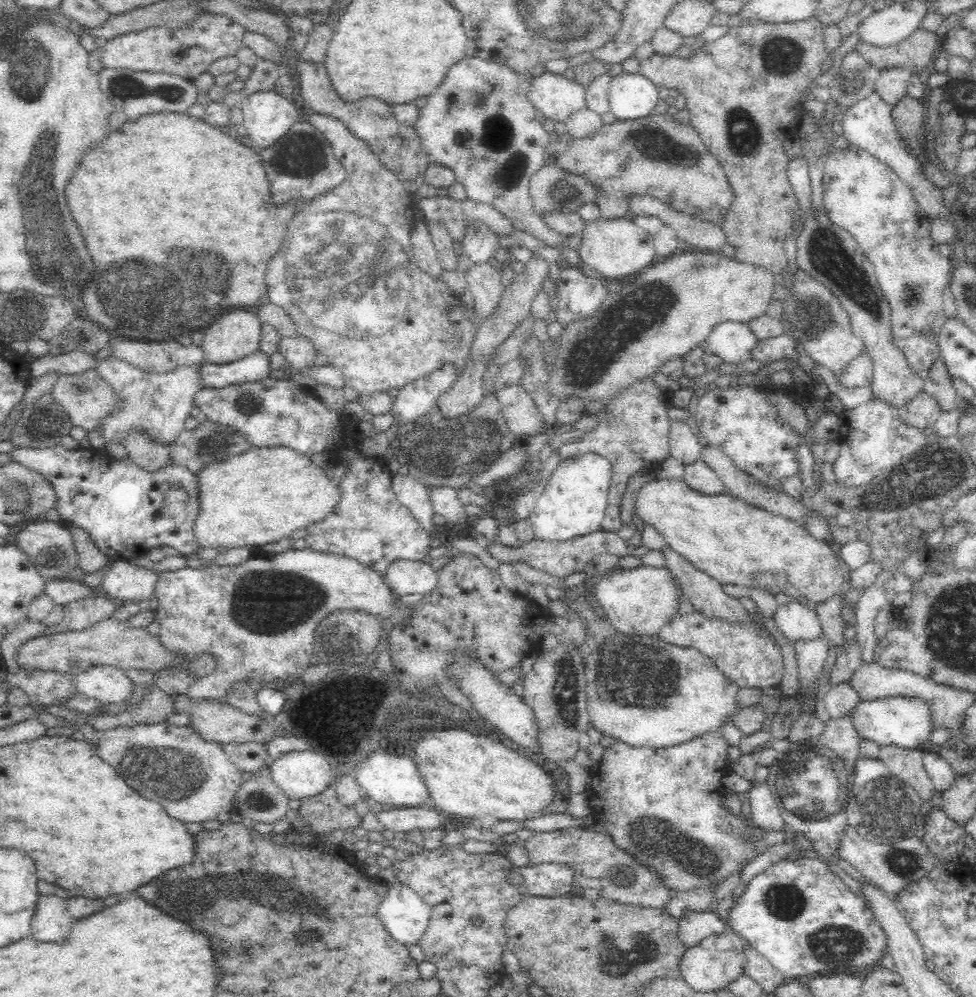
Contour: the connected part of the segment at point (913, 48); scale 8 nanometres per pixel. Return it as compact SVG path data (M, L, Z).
M921 27L908 38L895 45L878 46L865 40L859 40L854 50L870 63L881 69L902 67L916 74L933 64L932 55L939 44L939 36Z

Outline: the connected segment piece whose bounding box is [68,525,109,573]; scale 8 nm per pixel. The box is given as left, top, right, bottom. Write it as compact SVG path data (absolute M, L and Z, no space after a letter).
M68 525L75 549L79 556L79 566L85 573L101 570L109 564L109 557L104 554L86 531L74 525Z

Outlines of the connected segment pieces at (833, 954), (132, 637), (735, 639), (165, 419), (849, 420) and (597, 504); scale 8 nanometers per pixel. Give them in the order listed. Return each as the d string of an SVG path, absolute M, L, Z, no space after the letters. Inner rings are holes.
M786 857L779 860L776 864L768 865L765 870L754 876L748 886L745 887L740 896L736 897L730 910L726 914L725 926L729 930L736 931L745 942L750 945L760 956L764 957L778 972L781 972L788 980L808 979L816 973L824 972L824 970L834 970L834 972L862 972L880 963L883 951L888 948L887 936L885 935L882 925L875 917L873 910L868 904L865 904L862 896L850 891L847 885L828 868L825 860L818 858L800 857L798 860L787 860Z
M115 618L104 620L82 631L68 631L52 636L32 638L18 649L18 664L32 669L59 671L74 676L88 672L94 666L112 666L118 670L148 670L156 678L162 672L185 672L192 680L210 675L216 669L215 659L206 653L198 657L186 657L179 650L168 650L159 640L159 634L149 634L146 628L132 627L126 621Z
M760 609L756 614L751 614L747 611L747 616L749 616L748 621L730 623L730 621L720 619L719 617L706 617L704 613L696 610L684 616L676 614L672 620L659 631L658 636L666 643L697 648L699 652L702 652L702 654L712 660L712 663L726 679L730 679L730 681L740 689L748 687L762 690L763 688L770 688L770 686L778 688L780 680L782 680L782 676L784 676L782 652L780 652L776 640L774 640L770 632L764 627L764 616L762 612L760 612Z
M108 355L97 364L97 372L122 401L121 409L108 415L99 426L100 433L104 436L106 444L124 438L124 434L132 426L141 426L147 433L159 442L171 444L172 440L184 431L184 422L190 416L195 394L203 387L201 382L201 366L206 361L198 364L176 366L170 372L148 372L136 368L133 364L117 356Z
M872 395L868 402L844 410L840 421L840 436L835 444L839 456L832 466L836 482L846 487L868 484L874 477L883 476L930 441L919 428L902 422L898 408L879 396Z
M587 452L574 461L560 461L527 516L535 538L567 541L602 531L612 475L611 462L595 452Z

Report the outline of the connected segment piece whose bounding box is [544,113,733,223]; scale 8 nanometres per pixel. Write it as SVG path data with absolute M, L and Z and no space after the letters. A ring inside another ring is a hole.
M650 114L648 117L644 119L635 119L635 120L626 120L626 121L617 121L613 124L606 124L601 127L601 130L592 137L586 139L578 139L570 136L564 132L560 137L554 137L550 146L546 148L546 152L544 154L545 163L554 163L558 166L561 166L563 170L566 170L568 173L574 174L582 174L582 176L586 177L590 183L596 185L596 187L602 187L602 192L598 194L598 198L594 201L596 205L599 206L599 210L601 211L600 218L610 220L610 219L619 219L623 216L626 216L627 212L627 197L629 195L649 195L658 200L669 204L674 210L683 210L684 212L688 212L697 216L702 220L707 220L708 222L718 222L718 218L728 210L728 206L730 202L733 200L733 191L729 186L728 180L724 174L724 170L720 168L720 164L718 164L718 160L704 148L704 144L702 144L702 140L700 136L696 133L694 128L691 128L689 123L681 123L677 121L673 115L669 114Z

